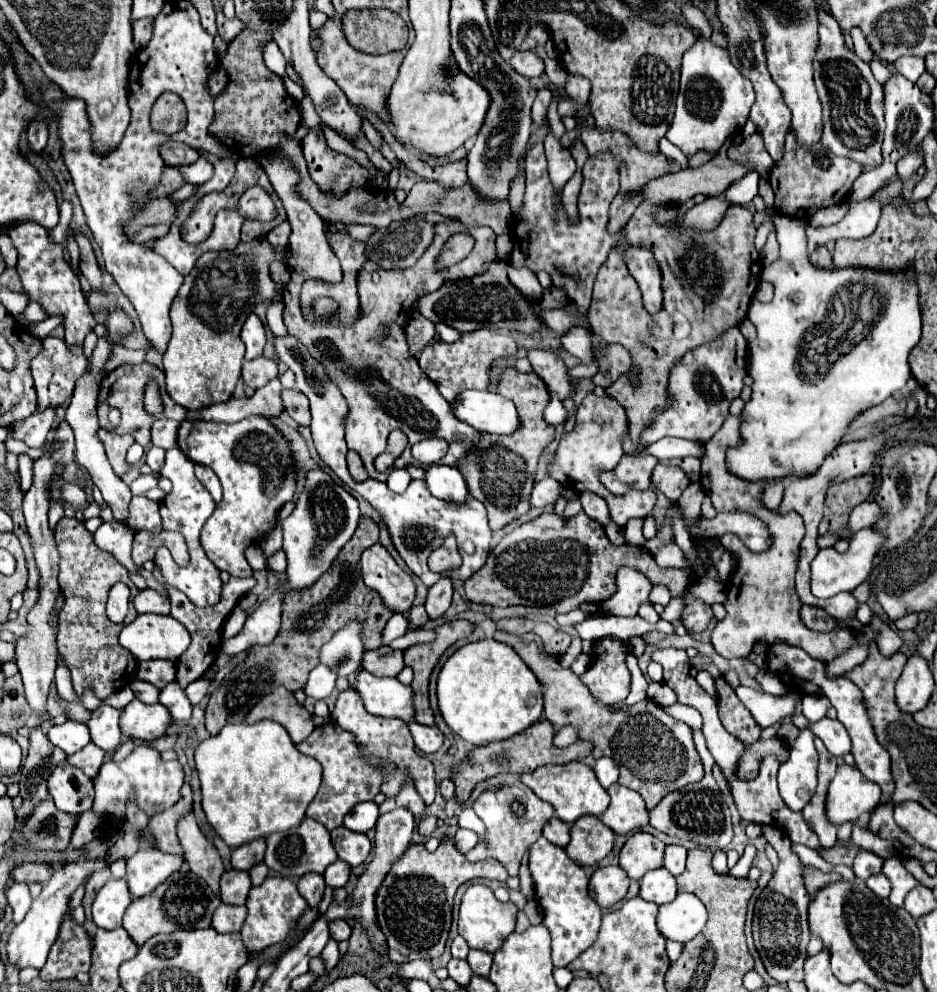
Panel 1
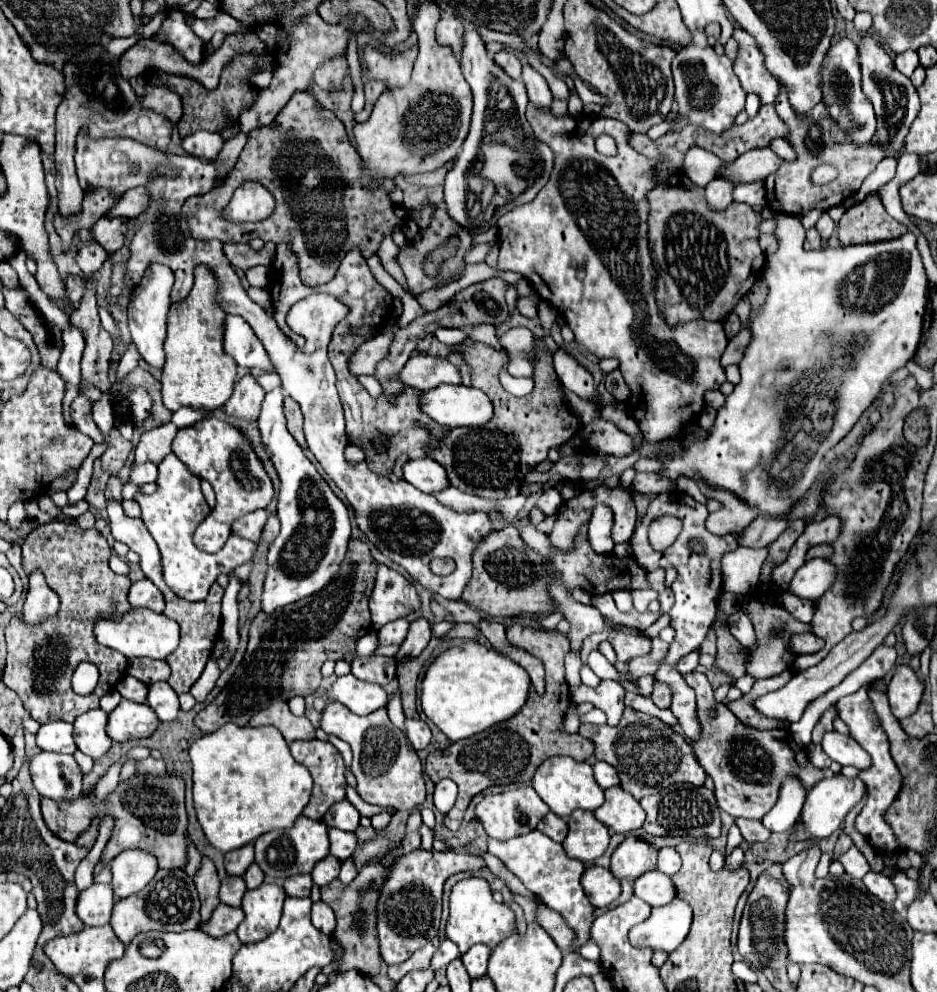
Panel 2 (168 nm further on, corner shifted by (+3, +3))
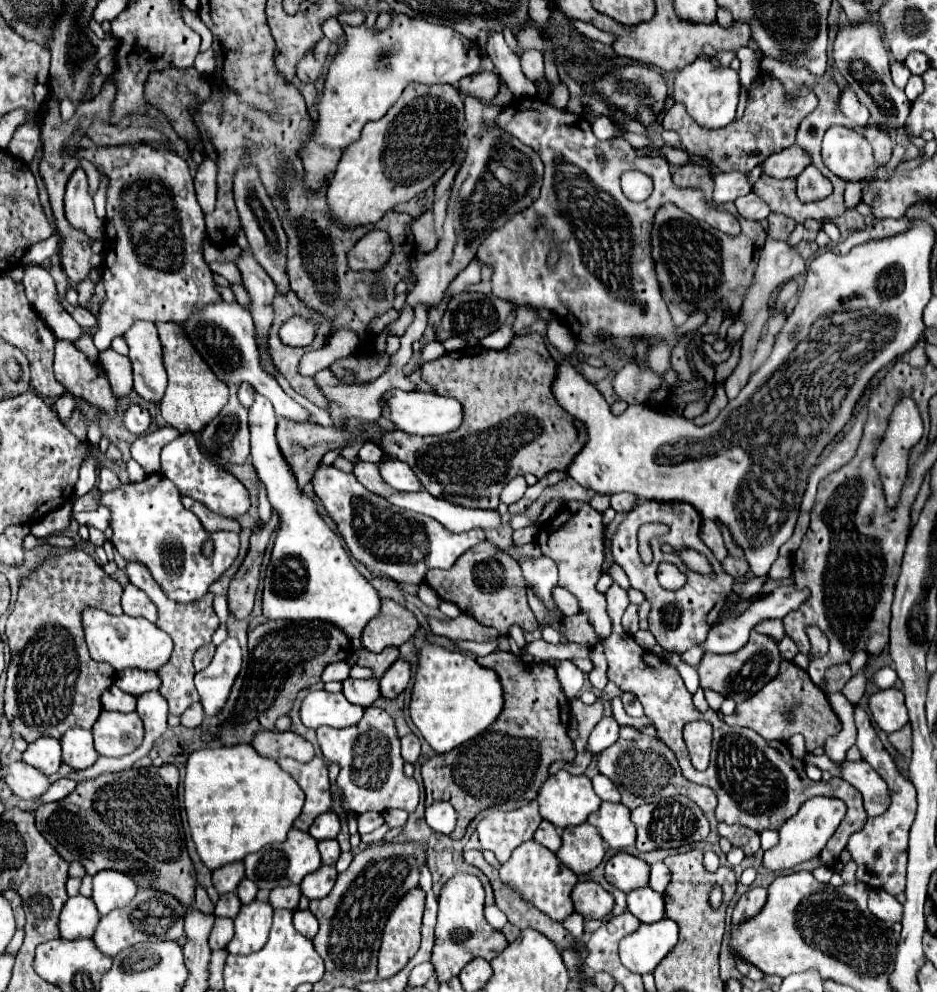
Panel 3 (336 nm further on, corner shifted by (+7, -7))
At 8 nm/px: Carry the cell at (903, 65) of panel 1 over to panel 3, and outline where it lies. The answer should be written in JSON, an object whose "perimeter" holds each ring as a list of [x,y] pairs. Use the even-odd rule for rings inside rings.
{"perimeter":[[[892,63],[890,71],[892,71],[892,81],[894,81],[894,85],[900,87],[900,89],[904,89],[906,83],[908,83],[908,77],[912,75],[910,69],[908,69],[904,63]]]}

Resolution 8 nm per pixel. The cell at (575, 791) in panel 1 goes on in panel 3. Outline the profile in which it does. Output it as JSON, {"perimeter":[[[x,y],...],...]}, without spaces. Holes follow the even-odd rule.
{"perimeter":[[[558,771],[556,775],[548,777],[540,789],[538,789],[538,807],[542,819],[550,821],[556,827],[568,827],[568,825],[580,825],[588,819],[590,813],[598,811],[600,807],[600,797],[594,793],[592,783],[586,775],[570,775],[568,771]]]}

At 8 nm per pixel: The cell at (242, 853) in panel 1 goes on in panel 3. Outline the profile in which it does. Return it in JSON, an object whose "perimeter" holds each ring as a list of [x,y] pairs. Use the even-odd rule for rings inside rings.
{"perimeter":[[[234,861],[234,863],[228,863],[226,867],[220,867],[212,873],[212,883],[216,887],[216,891],[220,895],[224,893],[230,893],[230,891],[236,891],[236,887],[240,885],[244,877],[244,863],[242,861]]]}

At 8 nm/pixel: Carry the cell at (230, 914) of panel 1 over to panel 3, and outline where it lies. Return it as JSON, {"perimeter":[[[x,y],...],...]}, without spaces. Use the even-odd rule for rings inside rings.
{"perimeter":[[[216,917],[216,923],[210,935],[210,947],[222,949],[230,943],[232,937],[234,937],[234,921],[228,917]]]}

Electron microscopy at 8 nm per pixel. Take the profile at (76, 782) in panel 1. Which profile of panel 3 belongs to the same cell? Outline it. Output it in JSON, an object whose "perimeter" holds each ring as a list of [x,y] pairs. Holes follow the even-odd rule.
{"perimeter":[[[24,761],[10,763],[4,773],[4,781],[20,799],[40,799],[50,787],[50,779],[36,767],[26,765]]]}

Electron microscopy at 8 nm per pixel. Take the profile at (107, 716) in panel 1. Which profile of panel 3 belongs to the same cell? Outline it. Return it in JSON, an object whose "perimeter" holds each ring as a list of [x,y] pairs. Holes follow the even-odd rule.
{"perimeter":[[[74,727],[66,731],[66,735],[62,735],[60,743],[62,743],[62,761],[78,771],[92,767],[98,759],[98,753],[94,749],[92,731],[88,729]]]}

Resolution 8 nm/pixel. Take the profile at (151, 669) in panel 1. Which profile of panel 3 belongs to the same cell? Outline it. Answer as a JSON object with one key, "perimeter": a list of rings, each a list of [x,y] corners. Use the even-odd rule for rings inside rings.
{"perimeter":[[[124,669],[124,671],[118,671],[118,673],[116,673],[114,683],[116,683],[122,691],[138,697],[138,695],[142,695],[142,693],[148,693],[148,691],[158,689],[158,687],[160,687],[160,677],[158,677],[156,671]]]}

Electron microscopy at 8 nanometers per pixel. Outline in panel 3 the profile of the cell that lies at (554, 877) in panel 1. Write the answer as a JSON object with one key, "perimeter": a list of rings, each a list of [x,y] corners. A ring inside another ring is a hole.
{"perimeter":[[[534,839],[516,847],[512,857],[504,865],[500,865],[500,879],[514,893],[518,893],[528,903],[534,903],[534,907],[538,907],[540,911],[550,915],[554,921],[562,923],[566,917],[570,917],[574,913],[570,893],[572,893],[574,885],[578,883],[576,875],[552,851],[548,851]]]}

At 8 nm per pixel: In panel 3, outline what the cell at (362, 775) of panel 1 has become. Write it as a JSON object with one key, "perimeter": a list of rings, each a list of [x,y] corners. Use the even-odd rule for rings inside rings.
{"perimeter":[[[290,757],[278,759],[278,765],[290,773],[296,783],[306,793],[306,805],[302,809],[302,815],[296,819],[294,827],[308,831],[308,827],[314,823],[314,819],[332,807],[332,795],[330,795],[330,779],[328,769],[324,763],[324,757],[314,757],[308,763],[298,763]]]}

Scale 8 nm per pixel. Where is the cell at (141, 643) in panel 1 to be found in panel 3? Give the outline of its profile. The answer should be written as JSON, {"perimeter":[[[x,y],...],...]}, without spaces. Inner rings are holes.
{"perimeter":[[[86,609],[82,613],[82,625],[86,633],[86,643],[90,657],[94,661],[110,663],[116,671],[136,667],[136,669],[150,669],[158,671],[172,655],[172,639],[154,623],[146,621],[144,617],[112,617],[100,609]]]}

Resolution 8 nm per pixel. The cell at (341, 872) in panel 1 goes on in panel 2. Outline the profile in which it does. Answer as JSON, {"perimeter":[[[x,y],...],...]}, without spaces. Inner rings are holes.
{"perimeter":[[[328,855],[328,857],[324,857],[324,859],[312,869],[312,881],[314,881],[316,885],[324,887],[324,885],[332,883],[332,881],[338,877],[338,873],[340,873],[340,861],[338,861],[336,857]]]}

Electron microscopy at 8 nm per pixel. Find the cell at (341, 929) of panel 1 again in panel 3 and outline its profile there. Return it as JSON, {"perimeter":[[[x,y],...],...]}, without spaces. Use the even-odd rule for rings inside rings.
{"perimeter":[[[296,909],[294,913],[294,927],[308,939],[314,939],[314,935],[318,933],[318,919],[310,913],[310,911],[300,911]]]}

